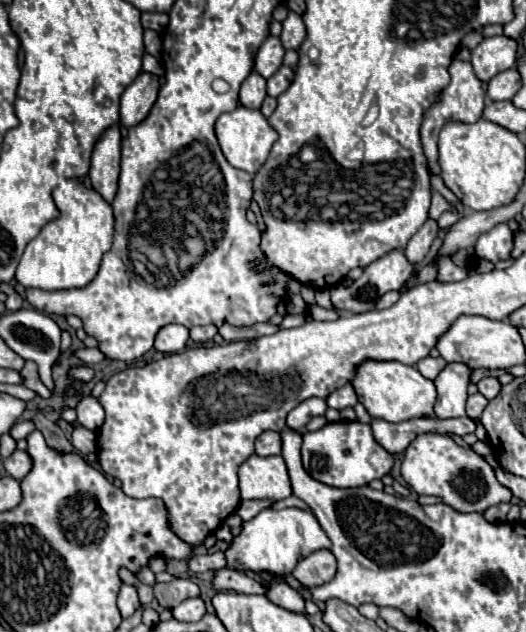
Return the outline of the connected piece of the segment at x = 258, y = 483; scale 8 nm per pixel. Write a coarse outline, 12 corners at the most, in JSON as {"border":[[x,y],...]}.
{"border":[[253,454],[239,466],[243,500],[291,496],[281,456]]}

